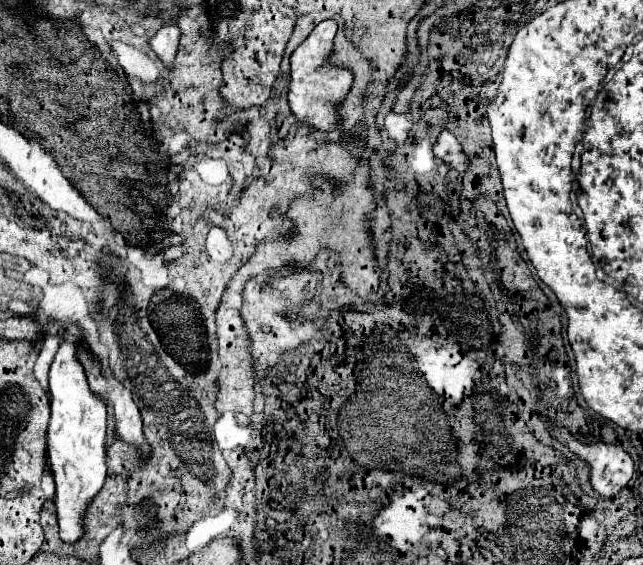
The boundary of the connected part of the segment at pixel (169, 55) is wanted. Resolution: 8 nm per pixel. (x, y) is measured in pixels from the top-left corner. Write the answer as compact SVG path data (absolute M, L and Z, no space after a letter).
M163 25L151 39L149 39L149 47L157 53L157 57L163 61L163 65L167 69L173 69L173 61L179 49L179 37L181 31L177 25Z

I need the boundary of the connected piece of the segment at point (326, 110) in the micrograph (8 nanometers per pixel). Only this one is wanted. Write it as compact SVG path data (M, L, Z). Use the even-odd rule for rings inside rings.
M321 21L309 39L297 47L291 55L291 85L289 85L289 105L301 123L309 123L319 131L331 131L337 125L337 105L349 93L353 85L353 73L341 67L333 67L327 63L327 57L333 49L335 37L335 21Z

